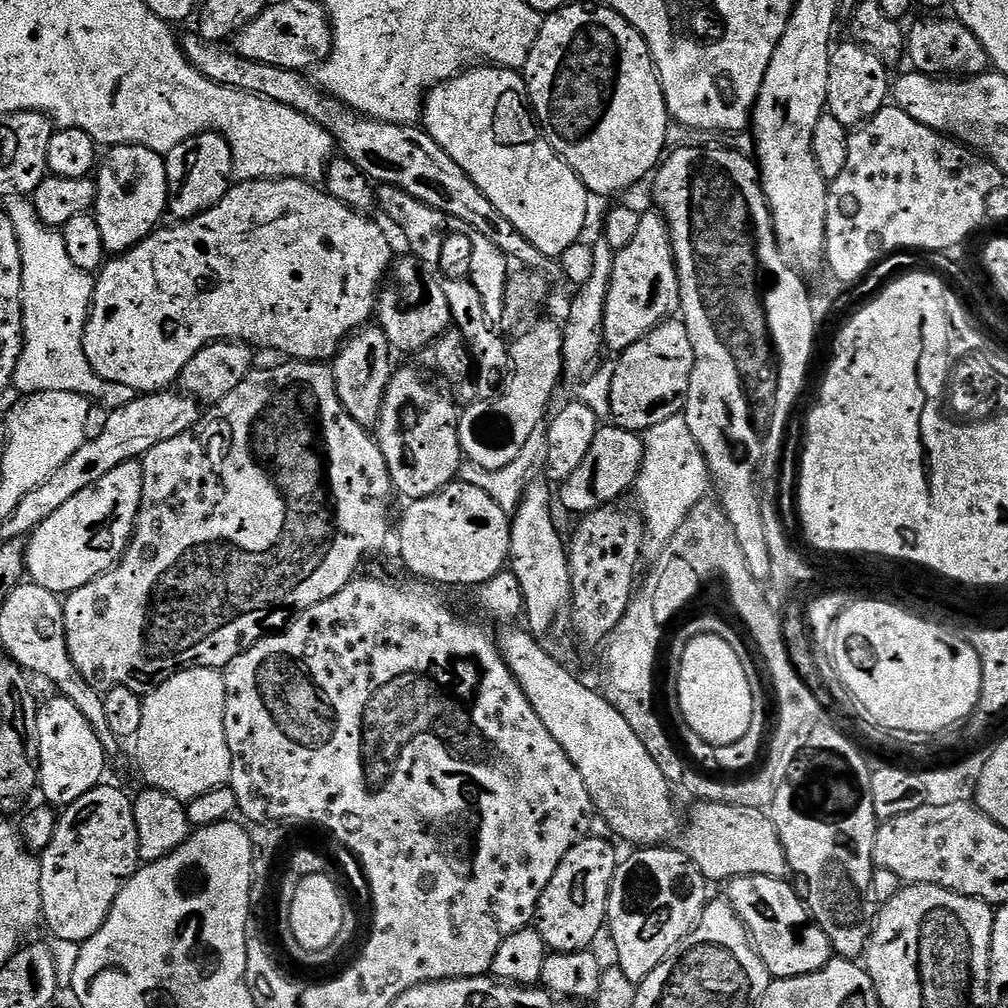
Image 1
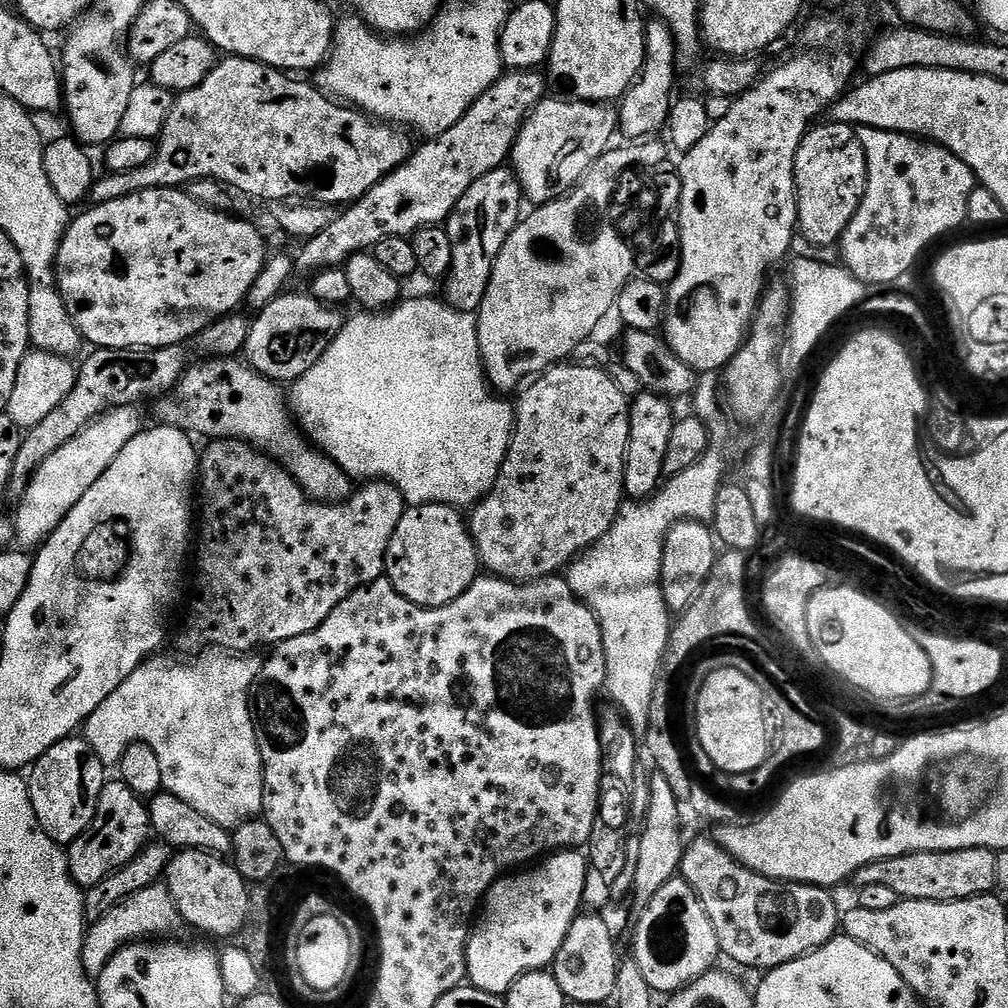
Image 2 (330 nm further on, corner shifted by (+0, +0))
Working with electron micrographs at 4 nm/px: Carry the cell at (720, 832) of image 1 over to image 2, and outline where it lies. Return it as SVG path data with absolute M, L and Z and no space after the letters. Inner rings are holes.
M967 848L953 852L915 852L889 860L879 860L859 868L854 877L857 889L866 886L886 886L894 890L901 900L965 900L971 896L986 896L996 888L994 882L994 862L996 852L990 848Z

